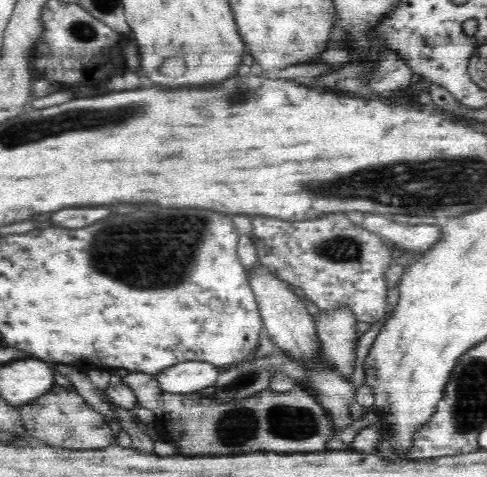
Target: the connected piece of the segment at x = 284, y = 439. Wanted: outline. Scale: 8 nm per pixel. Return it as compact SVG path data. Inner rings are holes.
M134 372L128 374L125 381L136 392L138 405L155 414L154 428L159 438L172 446L172 454L220 456L258 453L258 450L318 453L324 451L326 442L336 436L327 410L305 388L284 393L268 390L240 401L217 402L212 394L166 393L160 390L160 385L150 374Z

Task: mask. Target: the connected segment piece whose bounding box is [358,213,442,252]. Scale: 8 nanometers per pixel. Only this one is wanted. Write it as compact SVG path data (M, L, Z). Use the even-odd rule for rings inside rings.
M364 213L363 217L358 225L379 234L389 244L394 242L394 246L406 252L427 252L442 238L438 224L406 224L398 218L376 213Z

